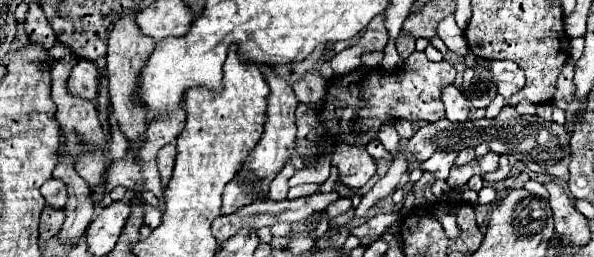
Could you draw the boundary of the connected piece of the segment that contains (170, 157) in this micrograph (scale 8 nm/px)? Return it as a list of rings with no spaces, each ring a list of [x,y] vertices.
[[[169,143],[159,151],[157,165],[159,165],[159,173],[161,173],[161,183],[167,185],[169,177],[173,175],[173,165],[175,165],[175,143]]]

